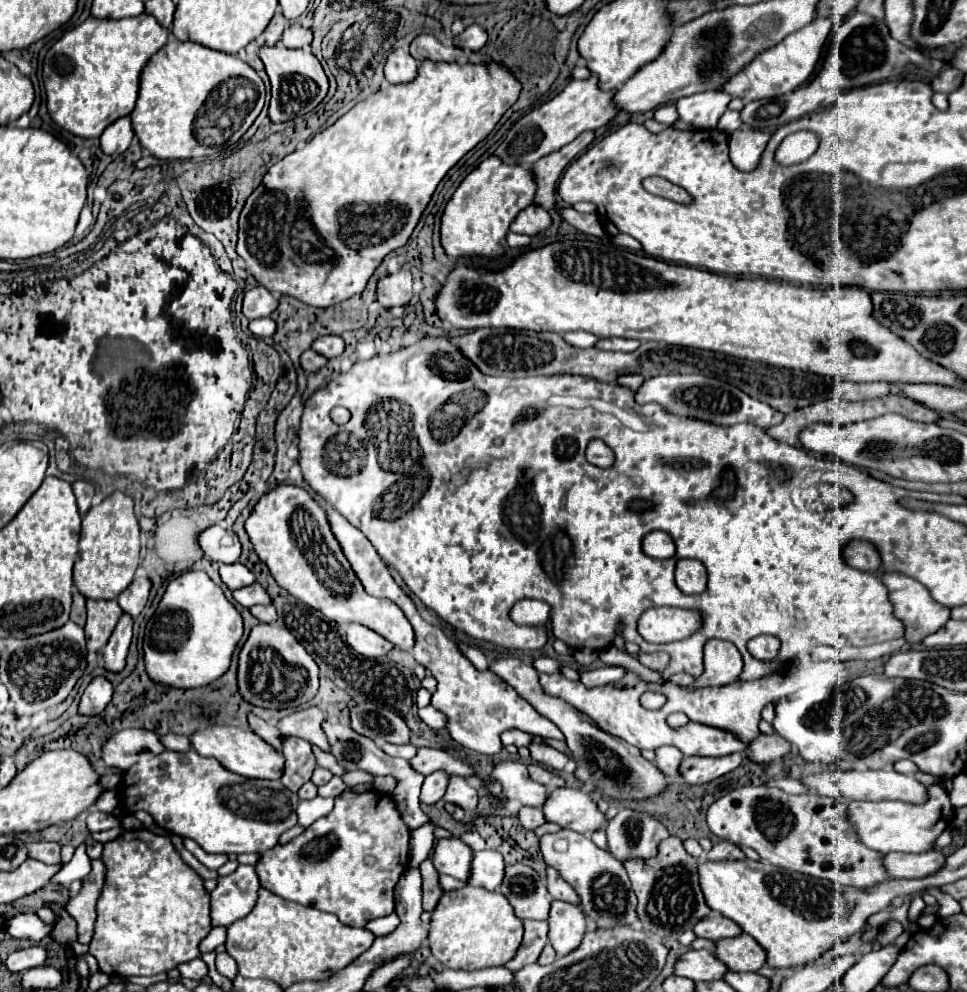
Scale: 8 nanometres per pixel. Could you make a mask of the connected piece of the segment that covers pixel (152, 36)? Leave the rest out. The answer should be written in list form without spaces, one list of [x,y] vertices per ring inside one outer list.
[[[140,14],[122,20],[88,18],[74,30],[66,32],[46,54],[42,64],[42,78],[48,96],[48,112],[52,120],[66,132],[82,138],[98,138],[106,126],[122,116],[128,116],[138,100],[140,72],[146,62],[168,42],[170,28],[164,28],[152,14]]]

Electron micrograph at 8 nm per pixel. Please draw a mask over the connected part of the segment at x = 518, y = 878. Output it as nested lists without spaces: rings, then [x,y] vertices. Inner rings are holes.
[[[522,864],[506,866],[506,878],[500,884],[500,892],[512,904],[520,920],[548,920],[550,894],[540,876]]]

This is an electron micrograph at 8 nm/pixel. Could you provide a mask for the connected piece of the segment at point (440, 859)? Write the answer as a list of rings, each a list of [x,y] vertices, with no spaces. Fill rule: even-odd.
[[[442,838],[434,850],[434,866],[440,874],[448,874],[456,880],[470,880],[470,862],[474,852],[460,838]]]

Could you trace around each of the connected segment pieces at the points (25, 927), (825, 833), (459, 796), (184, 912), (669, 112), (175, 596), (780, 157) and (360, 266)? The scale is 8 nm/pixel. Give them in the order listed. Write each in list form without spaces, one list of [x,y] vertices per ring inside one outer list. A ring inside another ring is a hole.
[[[16,914],[6,922],[6,926],[10,928],[10,936],[32,942],[40,942],[44,936],[50,936],[52,930],[52,924],[42,926],[42,920],[36,914]]]
[[[768,786],[736,788],[708,808],[706,820],[718,838],[748,846],[780,868],[856,888],[870,888],[876,882],[890,878],[882,868],[882,854],[862,846],[854,836],[846,806],[814,792],[794,796]]]
[[[450,776],[450,786],[444,794],[444,800],[460,806],[466,812],[474,812],[474,806],[478,806],[478,790],[470,780],[460,776]]]
[[[146,828],[128,830],[128,832],[124,832],[120,838],[116,838],[114,842],[104,844],[102,862],[104,862],[104,866],[106,866],[106,882],[104,882],[102,894],[100,894],[100,898],[98,898],[98,904],[96,904],[98,918],[96,918],[94,936],[92,936],[92,942],[90,942],[90,954],[98,960],[100,972],[104,972],[104,974],[108,974],[108,976],[156,976],[156,974],[166,974],[166,972],[170,972],[172,968],[176,968],[178,964],[188,962],[188,960],[200,956],[198,944],[200,944],[200,940],[206,938],[206,934],[212,930],[212,924],[210,924],[210,894],[208,894],[208,892],[204,890],[204,886],[202,886],[202,878],[200,878],[200,876],[180,858],[180,854],[174,850],[170,838],[156,836],[156,834],[148,832]]]
[[[666,104],[666,106],[660,106],[656,112],[654,112],[654,120],[656,122],[660,122],[660,124],[666,124],[668,126],[668,118],[670,116],[676,116],[674,120],[678,120],[678,112],[676,112],[676,108],[674,108],[674,104]]]
[[[184,572],[168,584],[156,614],[148,622],[144,636],[146,672],[154,682],[176,688],[206,686],[228,672],[242,634],[242,616],[226,600],[220,586],[206,572]]]
[[[794,132],[778,148],[776,160],[780,164],[798,164],[812,156],[818,148],[818,136],[814,132]]]
[[[424,60],[420,64],[420,68],[418,68],[418,76],[412,82],[408,82],[408,84],[394,84],[394,86],[388,86],[384,90],[374,92],[366,100],[358,102],[344,116],[340,116],[332,126],[328,126],[326,130],[316,134],[302,150],[296,150],[296,152],[288,154],[286,158],[282,158],[280,162],[276,162],[268,170],[268,174],[264,176],[262,184],[248,196],[248,200],[246,200],[244,208],[242,208],[240,230],[238,230],[238,246],[236,246],[238,256],[248,264],[250,274],[262,286],[266,286],[271,293],[278,295],[278,299],[282,297],[282,294],[286,294],[286,290],[288,290],[288,296],[302,300],[304,304],[310,304],[310,306],[316,306],[316,308],[328,308],[328,306],[336,306],[338,302],[343,302],[346,298],[362,292],[366,288],[368,278],[380,266],[384,256],[408,242],[412,230],[416,228],[424,208],[428,206],[436,186],[446,176],[446,172],[464,154],[468,154],[478,142],[482,142],[494,130],[494,126],[504,116],[504,112],[516,104],[516,100],[520,98],[520,92],[522,92],[522,84],[518,82],[518,78],[514,78],[510,74],[510,68],[506,68],[506,66],[502,68],[502,64],[494,64],[494,62],[482,62],[482,64],[470,64],[470,62],[458,64],[458,62],[452,62],[452,64],[448,64],[448,62]],[[300,234],[328,234],[328,238],[324,238],[324,240],[320,238],[318,240],[314,236],[310,238],[310,236],[300,236]]]

